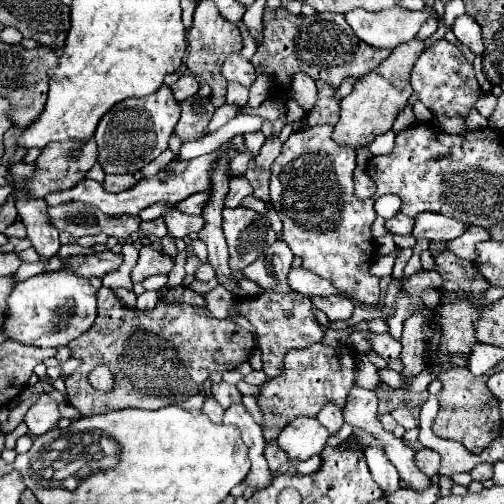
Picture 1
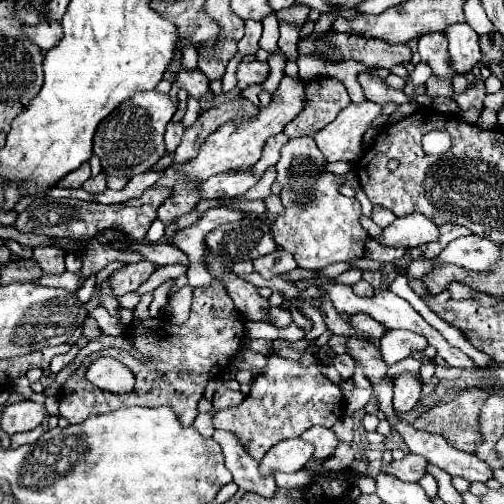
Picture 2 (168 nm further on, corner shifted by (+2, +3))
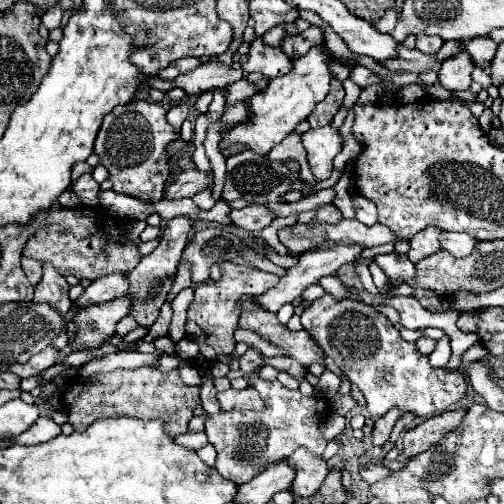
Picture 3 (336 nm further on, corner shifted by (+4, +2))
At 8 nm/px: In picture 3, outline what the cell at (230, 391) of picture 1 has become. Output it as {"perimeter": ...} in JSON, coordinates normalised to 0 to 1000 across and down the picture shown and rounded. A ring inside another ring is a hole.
{"perimeter":[[[498,766],[486,774],[446,774],[431,778],[431,794],[438,802],[438,813],[522,813],[526,798],[518,794],[514,778]]]}

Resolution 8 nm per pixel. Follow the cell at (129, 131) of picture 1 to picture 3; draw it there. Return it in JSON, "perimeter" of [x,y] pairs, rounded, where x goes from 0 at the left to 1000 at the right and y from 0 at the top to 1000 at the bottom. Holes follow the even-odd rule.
{"perimeter":[[[260,198],[204,234],[200,258],[188,274],[188,306],[216,337],[216,357],[224,361],[228,381],[268,389],[288,401],[315,401],[347,341],[331,302],[331,290],[347,278],[355,278],[355,262],[327,238],[323,210],[296,198]]]}

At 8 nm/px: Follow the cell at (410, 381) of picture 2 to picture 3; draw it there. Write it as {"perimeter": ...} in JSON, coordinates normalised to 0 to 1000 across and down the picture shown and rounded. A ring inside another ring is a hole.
{"perimeter":[[[776,813],[756,833],[744,837],[744,849],[740,849],[740,881],[744,885],[760,885],[772,873],[772,861],[776,861],[776,853],[780,853],[780,845],[784,845],[788,833],[792,833],[788,813]]]}

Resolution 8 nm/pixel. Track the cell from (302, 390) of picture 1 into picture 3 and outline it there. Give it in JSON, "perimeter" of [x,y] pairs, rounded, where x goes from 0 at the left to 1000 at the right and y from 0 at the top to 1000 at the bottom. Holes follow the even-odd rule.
{"perimeter":[[[510,750],[510,754],[502,758],[502,770],[514,774],[518,790],[522,790],[526,802],[530,802],[530,810],[526,810],[522,817],[506,821],[506,817],[466,817],[466,813],[458,813],[458,817],[438,817],[438,821],[415,825],[415,829],[407,833],[407,861],[411,861],[415,877],[423,881],[423,889],[431,893],[431,917],[427,917],[431,937],[435,937],[446,952],[458,952],[458,956],[466,956],[466,960],[474,960],[474,964],[486,960],[486,956],[494,956],[494,952],[506,948],[510,940],[518,940],[534,921],[569,913],[589,889],[609,889],[617,901],[637,905],[641,893],[645,893],[645,885],[649,885],[649,877],[641,873],[637,853],[633,853],[633,841],[637,841],[637,837],[649,829],[649,821],[653,821],[649,798],[641,798],[641,794],[633,794],[633,790],[601,790],[601,786],[593,782],[593,774],[581,778],[581,774],[558,766],[550,754],[526,758],[526,754]]]}

